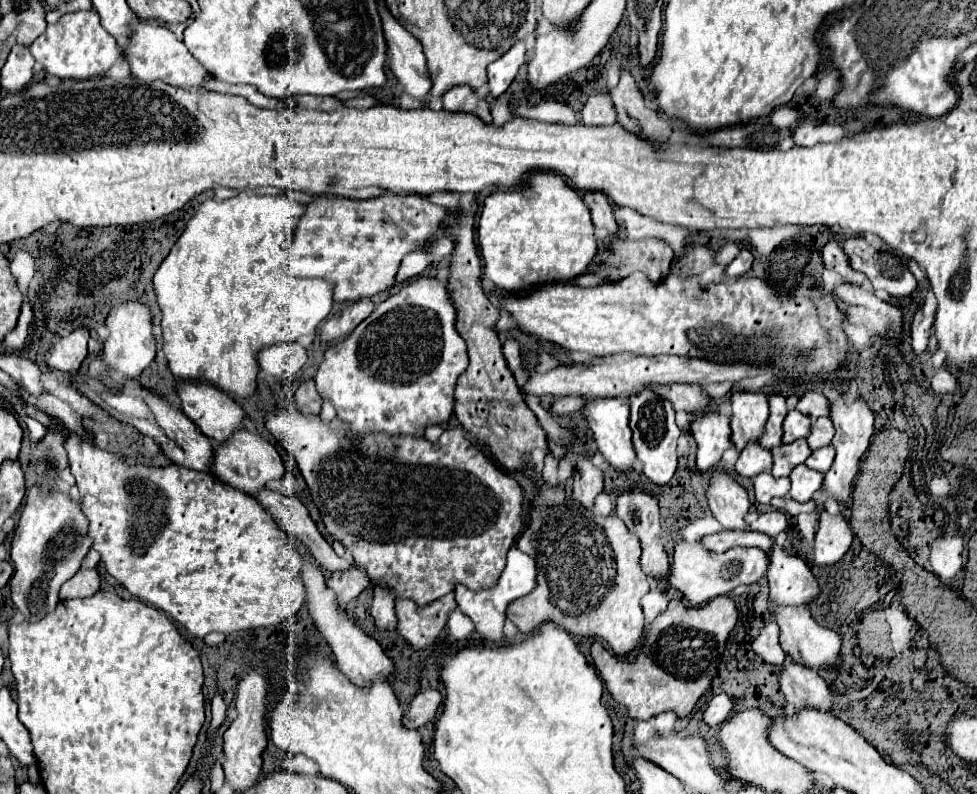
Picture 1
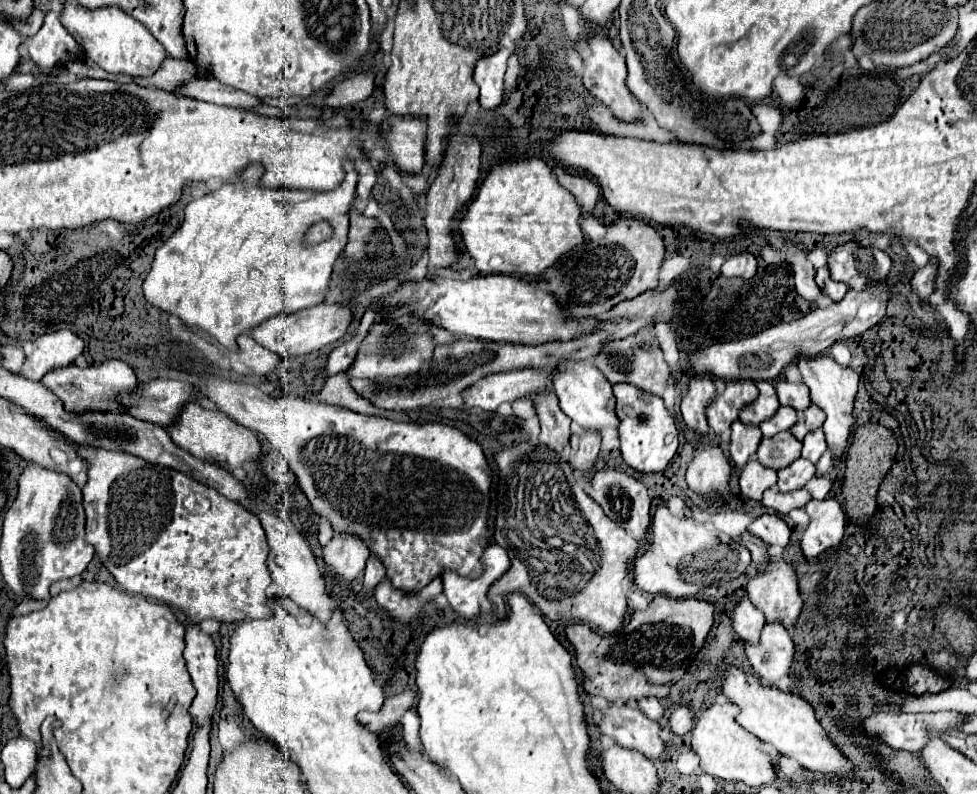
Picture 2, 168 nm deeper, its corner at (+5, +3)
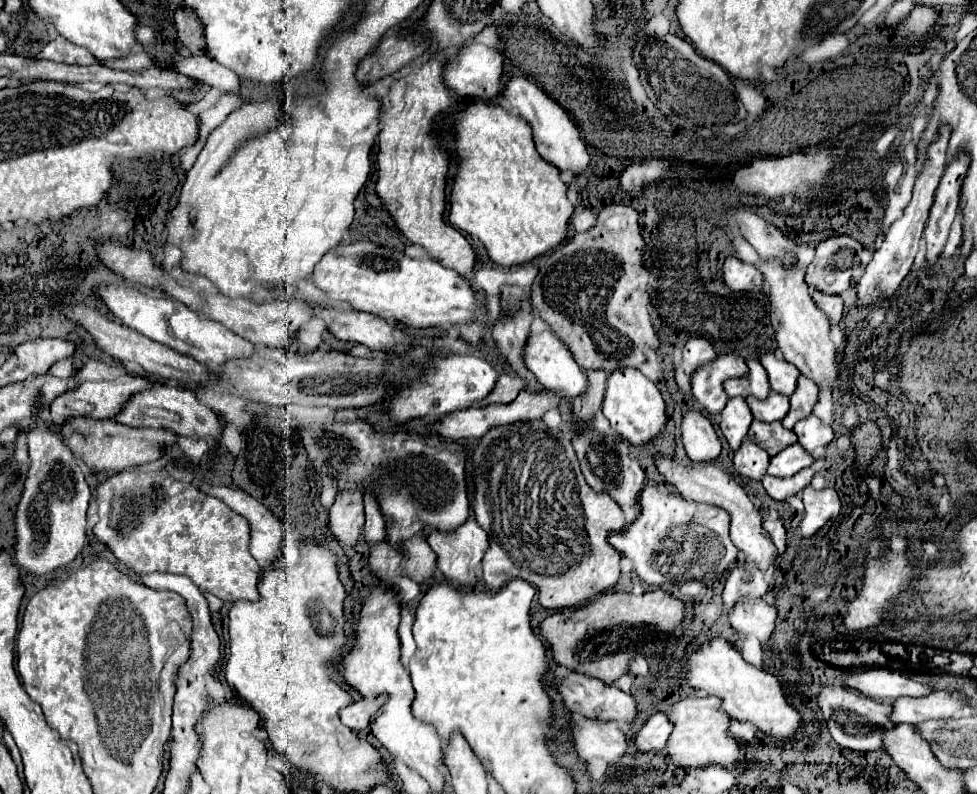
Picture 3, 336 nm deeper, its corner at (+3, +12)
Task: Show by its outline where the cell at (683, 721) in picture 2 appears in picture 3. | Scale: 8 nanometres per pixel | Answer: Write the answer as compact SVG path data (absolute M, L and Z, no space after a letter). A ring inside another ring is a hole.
M657 712L637 732L637 736L635 736L637 752L659 752L659 750L663 750L671 730L673 730L673 724L667 720L667 714Z

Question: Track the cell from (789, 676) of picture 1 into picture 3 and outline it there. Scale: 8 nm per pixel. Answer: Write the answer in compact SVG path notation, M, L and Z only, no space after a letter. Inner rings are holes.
M737 600L737 604L729 610L729 624L747 636L757 636L761 642L769 640L775 632L777 610L769 606L765 600Z

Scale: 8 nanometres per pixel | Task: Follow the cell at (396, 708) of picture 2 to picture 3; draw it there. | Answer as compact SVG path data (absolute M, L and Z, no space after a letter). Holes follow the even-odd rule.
M377 696L377 698L365 698L365 700L357 700L349 706L345 706L341 712L339 712L339 718L341 722L359 732L359 730L365 730L369 726L369 720L371 716L379 710L379 706L385 702L387 698L385 696Z

